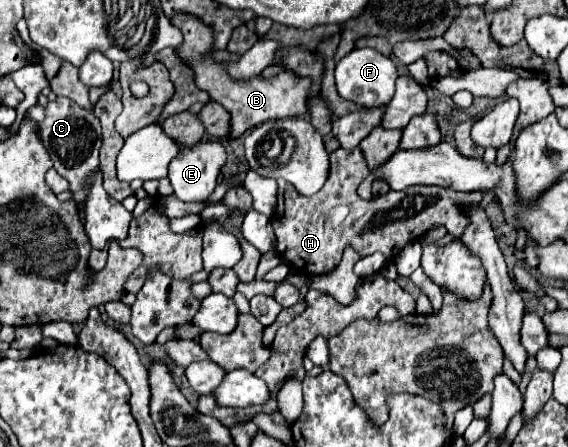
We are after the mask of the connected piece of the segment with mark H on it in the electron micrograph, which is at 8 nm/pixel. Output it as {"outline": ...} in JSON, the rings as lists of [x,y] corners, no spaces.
{"outline":[[[339,148],[339,150],[335,150],[335,152],[331,154],[329,178],[327,178],[327,182],[323,184],[323,188],[321,188],[317,194],[313,194],[313,196],[301,196],[289,182],[279,182],[277,208],[275,208],[275,212],[273,212],[273,226],[275,226],[275,234],[277,234],[277,246],[275,246],[275,248],[277,248],[279,256],[281,256],[295,272],[301,272],[301,274],[307,274],[307,276],[317,276],[317,274],[331,272],[331,270],[341,262],[343,250],[345,250],[347,246],[351,246],[359,256],[373,254],[375,250],[389,250],[389,246],[393,246],[393,256],[395,256],[395,246],[405,246],[407,242],[411,242],[411,240],[413,240],[413,230],[429,230],[431,226],[437,226],[437,224],[445,226],[447,232],[449,232],[451,236],[461,238],[463,232],[465,232],[465,228],[467,228],[467,212],[459,212],[459,208],[455,208],[455,204],[461,204],[461,202],[471,204],[471,200],[481,200],[481,196],[483,196],[483,192],[455,192],[455,190],[449,190],[449,188],[435,188],[435,186],[411,186],[411,188],[405,188],[405,190],[401,190],[401,192],[389,190],[385,196],[381,196],[381,198],[371,198],[371,200],[367,202],[367,200],[361,200],[361,198],[357,196],[357,192],[355,192],[357,186],[367,178],[367,170],[369,170],[369,168],[367,168],[367,164],[365,164],[365,156],[363,156],[361,148],[355,148],[355,150],[343,150],[343,148]]]}

